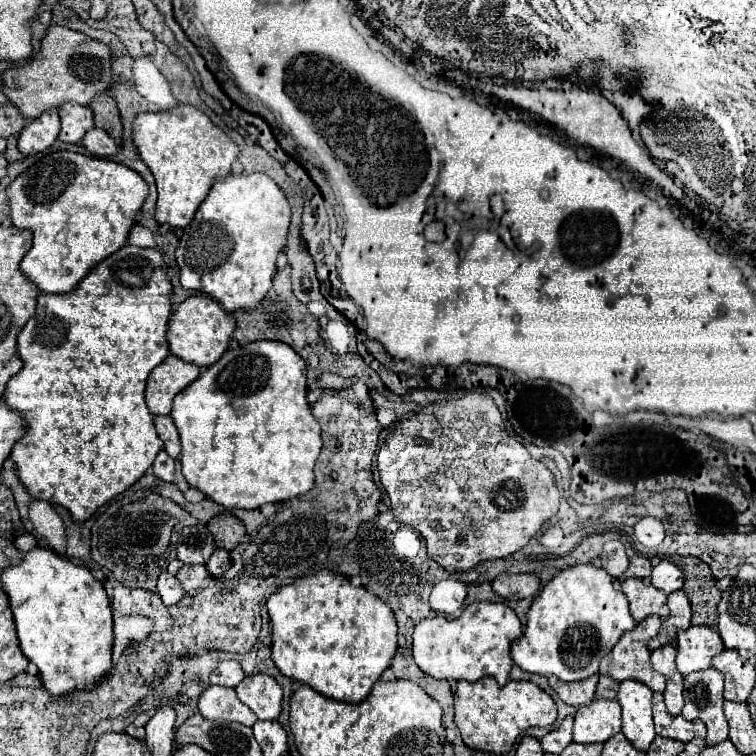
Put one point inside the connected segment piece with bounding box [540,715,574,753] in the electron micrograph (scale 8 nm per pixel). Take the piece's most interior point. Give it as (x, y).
(553, 742)

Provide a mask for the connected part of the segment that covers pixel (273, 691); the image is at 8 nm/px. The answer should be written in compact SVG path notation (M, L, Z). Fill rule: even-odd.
M264 673L244 677L236 687L238 699L248 705L258 719L276 719L282 709L282 687Z

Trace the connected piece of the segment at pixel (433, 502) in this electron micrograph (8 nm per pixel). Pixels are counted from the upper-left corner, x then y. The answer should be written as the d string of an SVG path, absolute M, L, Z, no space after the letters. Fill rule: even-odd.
M468 393L460 399L436 401L428 407L424 407L422 411L414 413L412 417L398 421L396 427L392 429L392 433L386 437L386 441L382 443L382 447L378 451L378 471L380 471L382 487L386 489L386 493L390 497L394 519L398 523L404 523L406 527L412 527L414 531L418 531L426 539L428 557L434 559L440 567L444 567L450 573L466 573L466 571L474 569L478 563L484 563L484 561L490 561L490 559L510 557L512 553L522 549L534 535L538 535L542 531L542 527L558 513L558 507L560 507L560 489L556 485L554 475L550 473L550 469L544 467L542 461L532 459L528 449L520 441L516 441L514 437L508 435L502 413L500 413L500 409L496 407L494 399L488 393Z

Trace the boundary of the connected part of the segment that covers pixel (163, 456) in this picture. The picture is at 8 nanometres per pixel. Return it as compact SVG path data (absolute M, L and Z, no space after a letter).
M160 451L154 465L152 465L152 469L154 469L154 475L158 479L172 481L172 477L174 477L174 459L166 451Z

